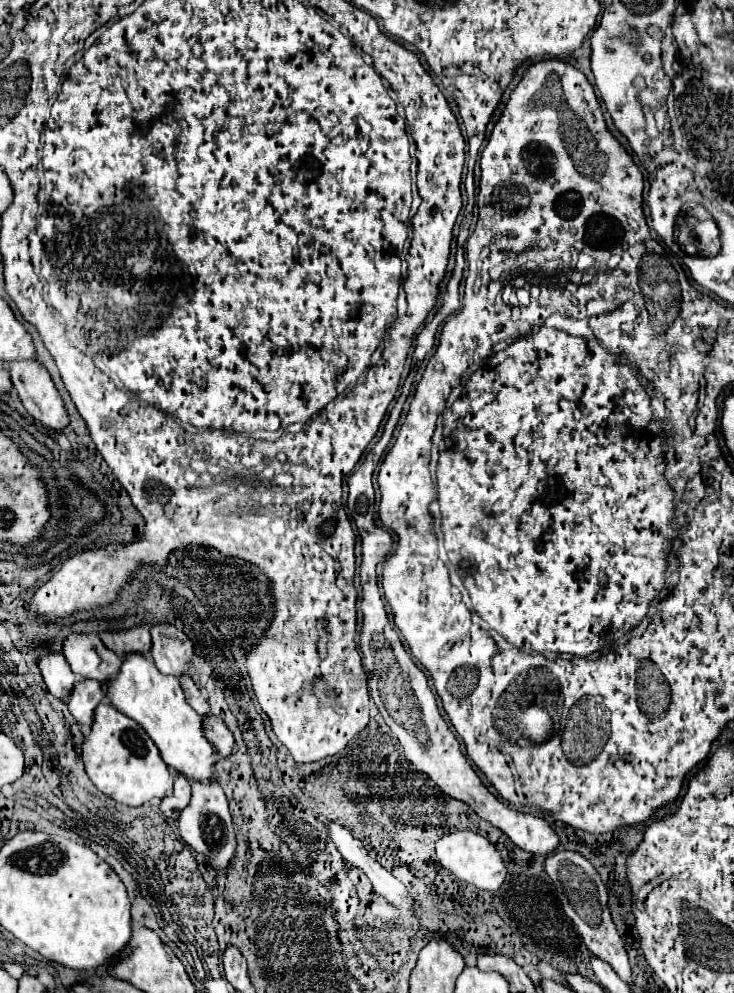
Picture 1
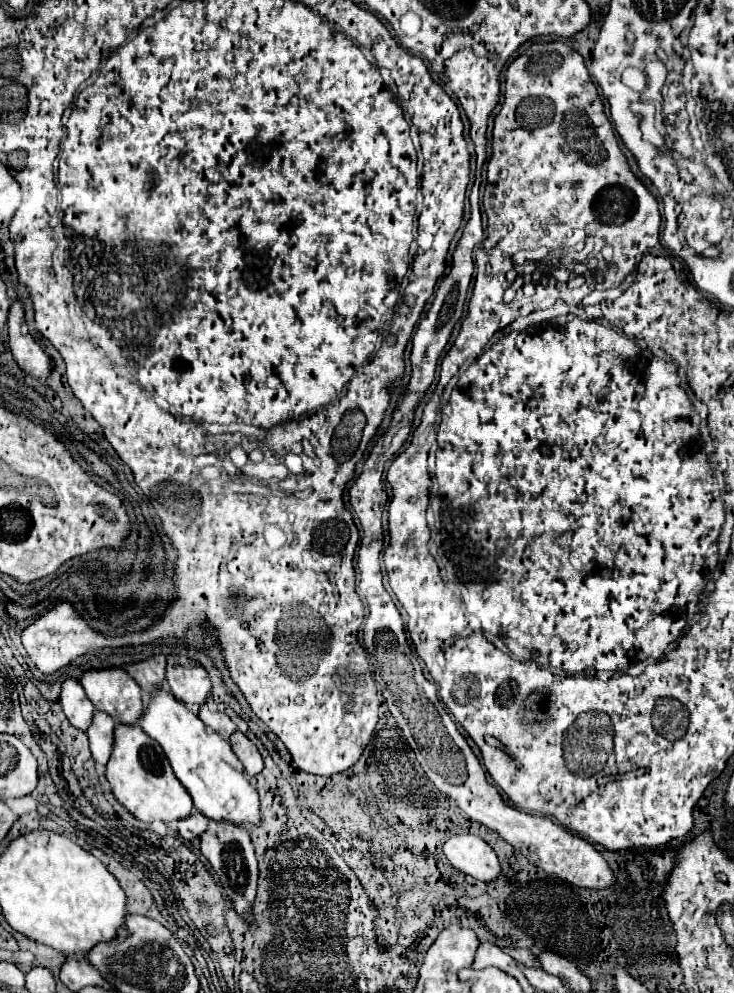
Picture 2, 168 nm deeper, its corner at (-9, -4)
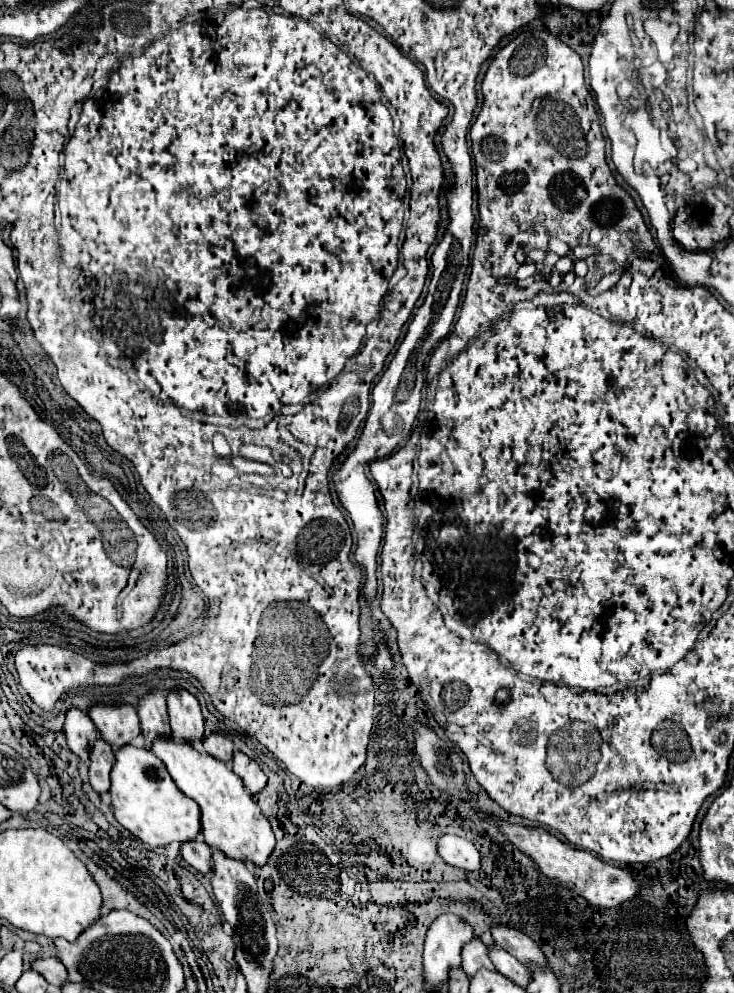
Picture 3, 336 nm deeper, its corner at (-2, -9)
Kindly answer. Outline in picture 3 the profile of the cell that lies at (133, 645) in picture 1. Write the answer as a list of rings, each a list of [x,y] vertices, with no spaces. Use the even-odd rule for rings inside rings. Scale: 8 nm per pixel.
[[[161,692],[149,694],[139,702],[137,714],[141,718],[141,732],[145,738],[145,750],[151,750],[155,738],[171,738],[169,716],[165,696]]]

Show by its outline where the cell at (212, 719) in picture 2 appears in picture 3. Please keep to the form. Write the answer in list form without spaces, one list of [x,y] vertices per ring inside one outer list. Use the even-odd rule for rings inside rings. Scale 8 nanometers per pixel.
[[[207,734],[203,744],[201,744],[203,752],[207,752],[209,756],[215,756],[217,760],[229,764],[233,760],[233,742],[221,734]]]

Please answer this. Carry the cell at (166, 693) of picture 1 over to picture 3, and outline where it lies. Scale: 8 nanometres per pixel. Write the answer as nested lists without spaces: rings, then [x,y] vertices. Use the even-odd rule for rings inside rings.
[[[155,740],[151,750],[157,758],[163,760],[163,764],[167,766],[167,772],[171,774],[179,790],[199,804],[203,840],[213,850],[221,850],[233,860],[265,866],[271,852],[275,850],[275,836],[273,836],[271,824],[261,814],[251,794],[243,788],[241,778],[227,764],[219,762],[217,758],[209,754],[201,754],[187,742]]]

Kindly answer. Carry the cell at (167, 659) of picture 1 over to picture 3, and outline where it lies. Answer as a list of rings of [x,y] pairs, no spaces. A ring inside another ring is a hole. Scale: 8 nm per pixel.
[[[169,692],[167,694],[167,708],[171,718],[173,740],[195,744],[201,742],[203,732],[203,716],[197,698],[189,692]]]

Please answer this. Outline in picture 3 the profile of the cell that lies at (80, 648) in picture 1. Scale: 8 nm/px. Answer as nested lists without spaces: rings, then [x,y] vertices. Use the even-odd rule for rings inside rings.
[[[93,706],[89,718],[95,722],[101,738],[111,744],[113,752],[127,746],[141,734],[139,716],[133,706]]]

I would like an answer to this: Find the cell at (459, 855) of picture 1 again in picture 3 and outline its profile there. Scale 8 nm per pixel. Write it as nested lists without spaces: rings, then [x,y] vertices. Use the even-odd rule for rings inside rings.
[[[449,834],[441,836],[437,842],[437,852],[449,866],[461,868],[465,872],[479,870],[481,866],[477,848],[469,840],[459,838],[459,836],[449,836]]]

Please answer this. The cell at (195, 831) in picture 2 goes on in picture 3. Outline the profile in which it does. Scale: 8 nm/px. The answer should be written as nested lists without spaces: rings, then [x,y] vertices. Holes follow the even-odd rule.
[[[185,842],[185,844],[181,844],[181,856],[199,874],[211,876],[211,848],[207,848],[205,842]]]

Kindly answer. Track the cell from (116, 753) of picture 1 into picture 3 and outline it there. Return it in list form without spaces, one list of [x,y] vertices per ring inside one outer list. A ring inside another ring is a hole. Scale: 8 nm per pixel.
[[[125,746],[115,754],[109,794],[117,822],[153,848],[167,846],[171,842],[197,840],[201,832],[199,806],[191,798],[183,796],[183,792],[179,792],[169,772],[165,770],[165,764],[145,748]]]

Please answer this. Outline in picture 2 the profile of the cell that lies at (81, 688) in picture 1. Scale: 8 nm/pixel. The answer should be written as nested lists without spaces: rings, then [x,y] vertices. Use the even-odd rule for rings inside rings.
[[[96,711],[92,723],[86,731],[86,735],[90,739],[90,751],[100,765],[106,765],[106,761],[110,757],[114,727],[116,727],[114,719],[110,719],[104,711]]]

